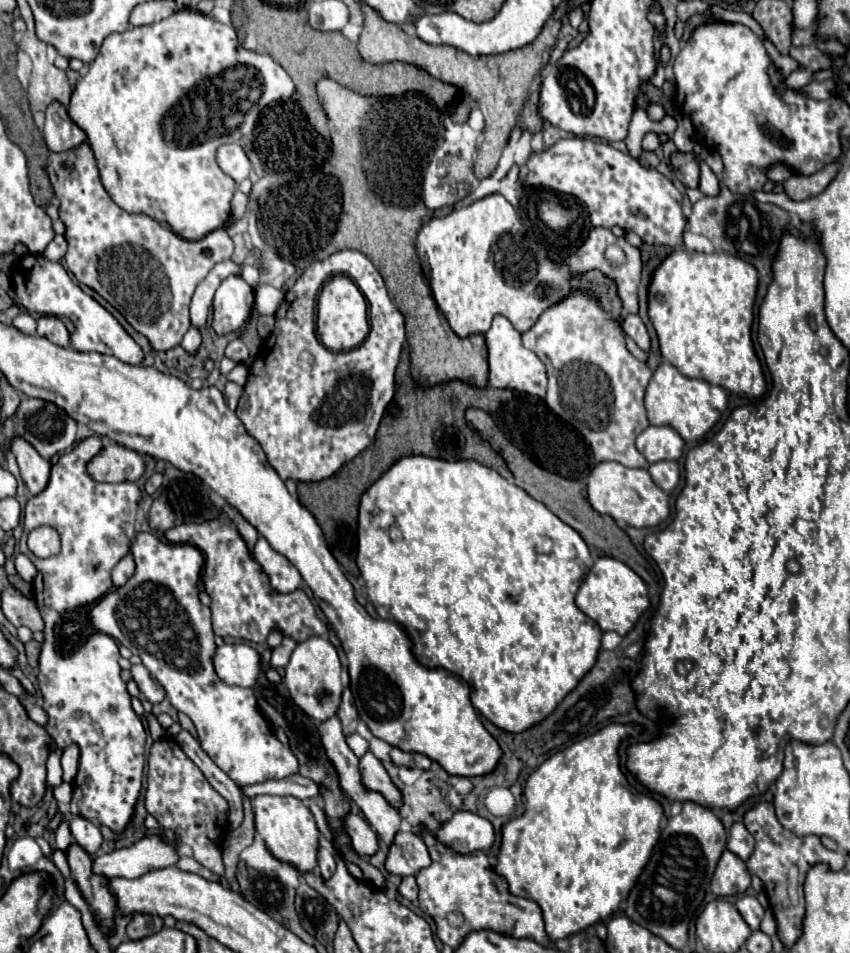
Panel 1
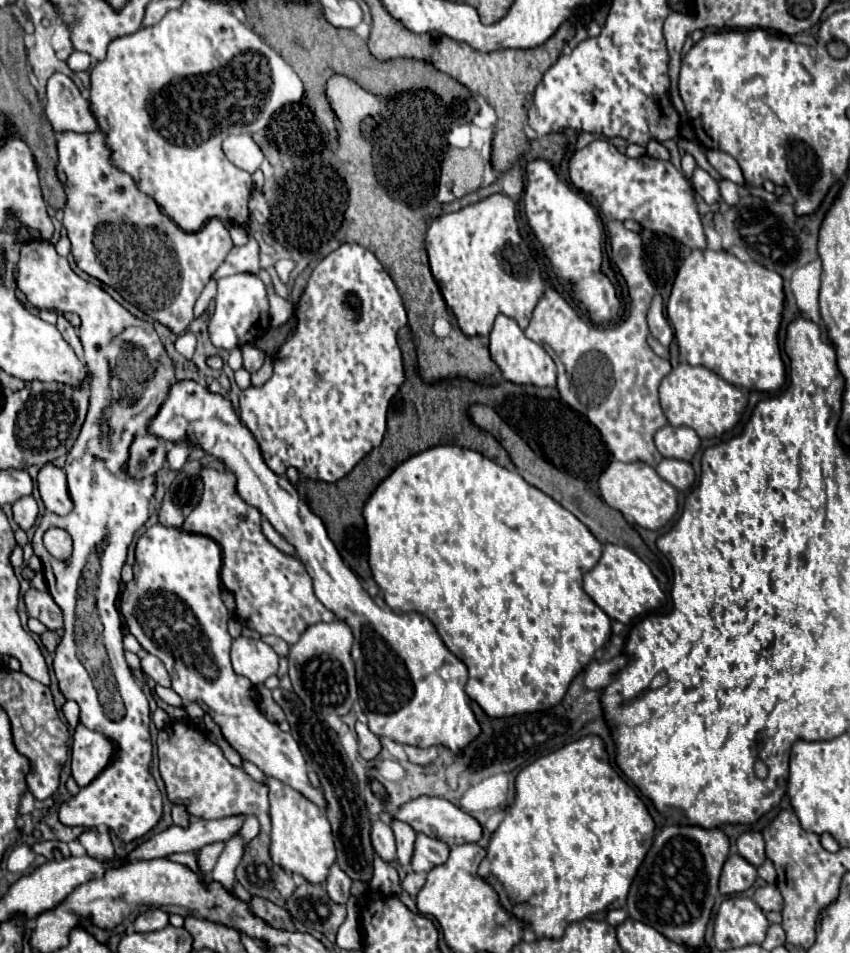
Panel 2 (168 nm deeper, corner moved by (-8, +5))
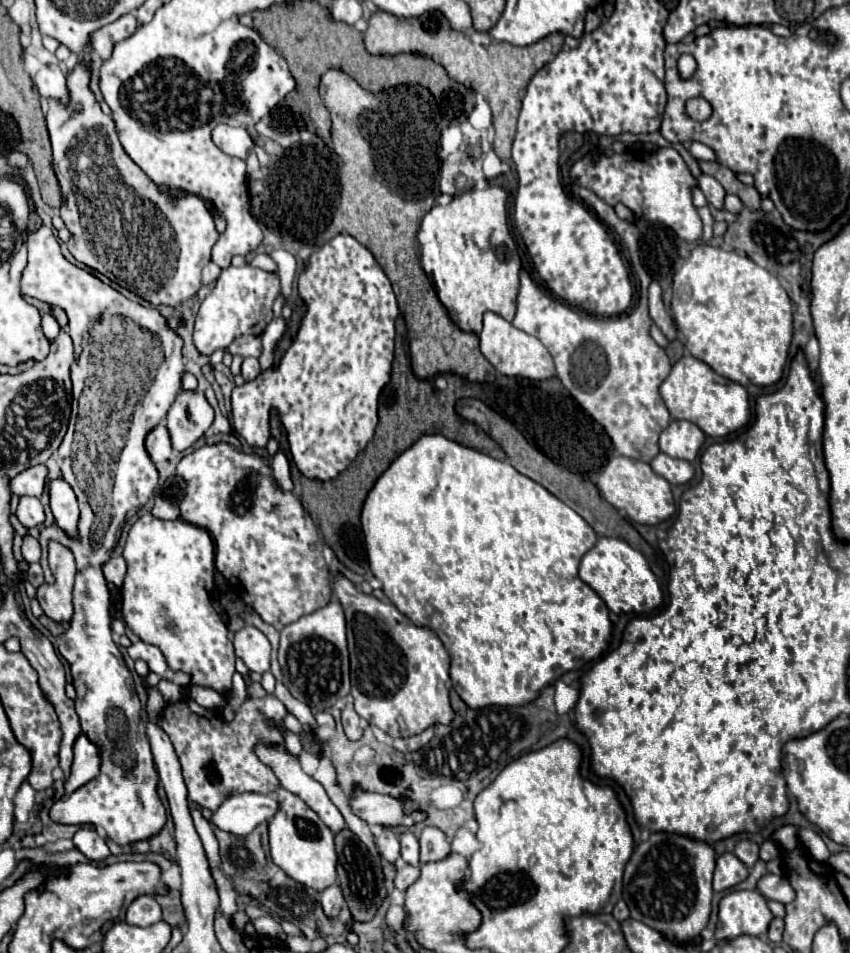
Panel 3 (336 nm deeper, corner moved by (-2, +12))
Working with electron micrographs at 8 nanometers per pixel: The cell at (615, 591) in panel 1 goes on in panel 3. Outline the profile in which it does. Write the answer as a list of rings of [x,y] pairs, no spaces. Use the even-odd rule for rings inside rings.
[[[598,538],[596,546],[584,554],[580,560],[580,578],[606,602],[606,606],[616,614],[646,614],[660,606],[662,590],[652,574],[646,558],[630,548],[620,538]]]

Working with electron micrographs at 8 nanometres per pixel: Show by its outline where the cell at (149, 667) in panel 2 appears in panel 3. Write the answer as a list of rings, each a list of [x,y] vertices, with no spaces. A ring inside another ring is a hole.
[[[136,642],[132,646],[128,646],[128,654],[132,660],[144,660],[152,672],[156,672],[158,676],[164,676],[166,670],[168,670],[168,664],[160,652],[158,646],[152,646],[152,644],[146,644],[146,642]]]

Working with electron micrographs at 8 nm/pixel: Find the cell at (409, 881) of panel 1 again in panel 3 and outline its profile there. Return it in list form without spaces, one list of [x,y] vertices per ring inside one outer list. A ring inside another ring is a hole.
[[[400,864],[398,872],[396,872],[396,880],[394,886],[398,890],[406,890],[410,884],[414,884],[420,878],[420,868],[418,866],[410,866],[410,864]]]

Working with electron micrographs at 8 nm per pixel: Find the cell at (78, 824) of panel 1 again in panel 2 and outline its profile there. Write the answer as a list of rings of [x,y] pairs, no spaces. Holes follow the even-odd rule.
[[[98,829],[84,831],[78,837],[78,841],[88,851],[90,857],[96,857],[96,859],[112,859],[112,855],[114,855],[114,847],[112,847],[110,835],[108,833],[100,833]]]

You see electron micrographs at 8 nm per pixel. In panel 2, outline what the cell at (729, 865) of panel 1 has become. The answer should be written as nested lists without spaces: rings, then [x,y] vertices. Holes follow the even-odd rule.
[[[738,853],[730,855],[722,867],[722,877],[720,877],[720,893],[722,895],[732,895],[732,893],[742,893],[750,889],[756,881],[758,873],[752,863],[748,863],[744,857]]]

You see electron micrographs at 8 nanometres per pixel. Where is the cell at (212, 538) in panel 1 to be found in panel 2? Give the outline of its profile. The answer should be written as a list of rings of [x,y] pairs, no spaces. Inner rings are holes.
[[[202,469],[202,481],[204,481],[204,495],[198,503],[198,507],[184,519],[182,529],[188,533],[200,533],[210,539],[214,539],[222,549],[222,583],[224,587],[234,593],[236,601],[236,615],[244,623],[244,627],[258,631],[260,635],[276,635],[282,637],[288,645],[296,643],[300,639],[300,631],[304,627],[310,627],[312,623],[320,621],[332,621],[332,611],[328,611],[314,595],[312,577],[306,573],[300,559],[280,553],[276,547],[272,547],[266,537],[260,531],[260,511],[240,499],[236,493],[236,479],[228,471],[214,471],[214,469]]]

